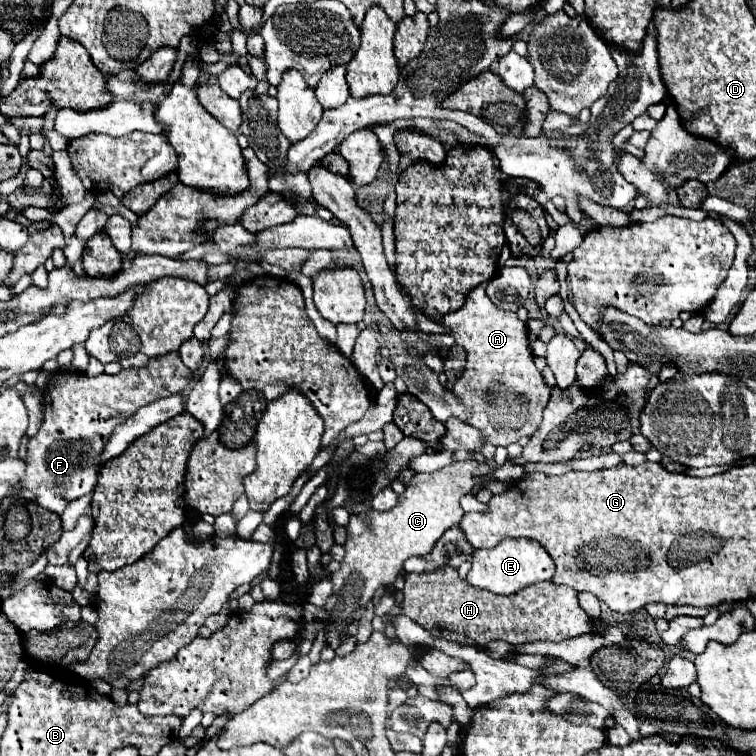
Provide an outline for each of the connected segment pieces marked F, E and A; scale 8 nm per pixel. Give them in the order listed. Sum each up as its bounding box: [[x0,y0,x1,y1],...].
[[22,353,192,515],[468,539,554,595],[440,287,550,447]]

